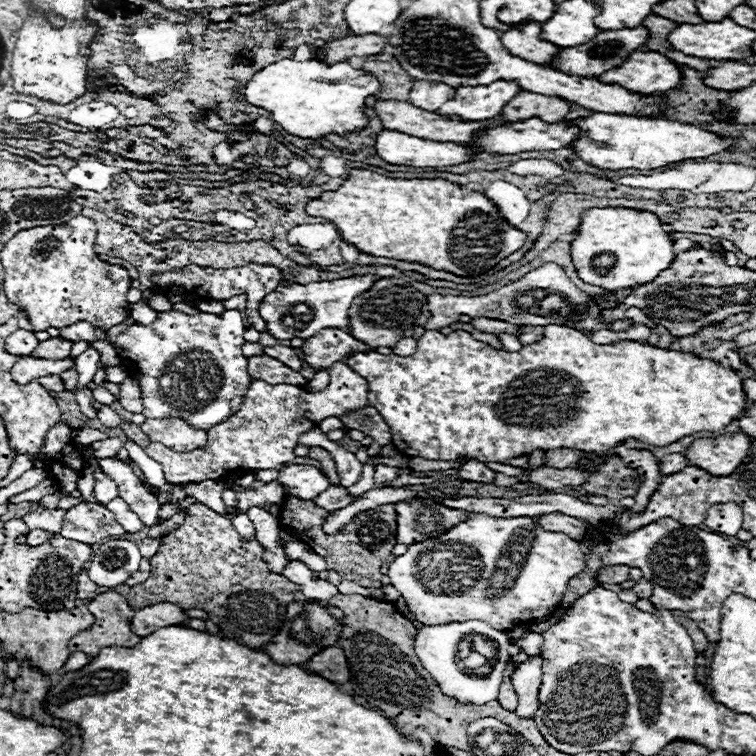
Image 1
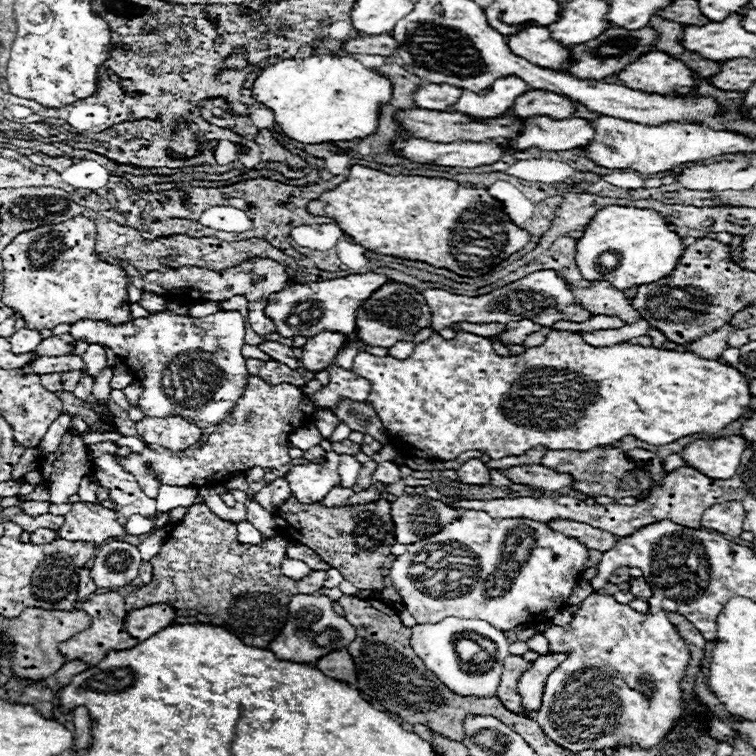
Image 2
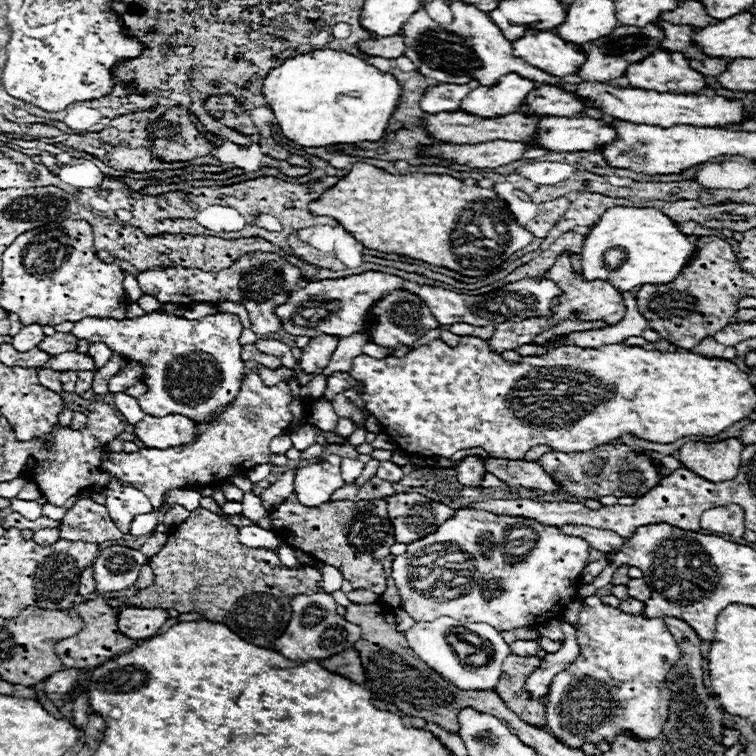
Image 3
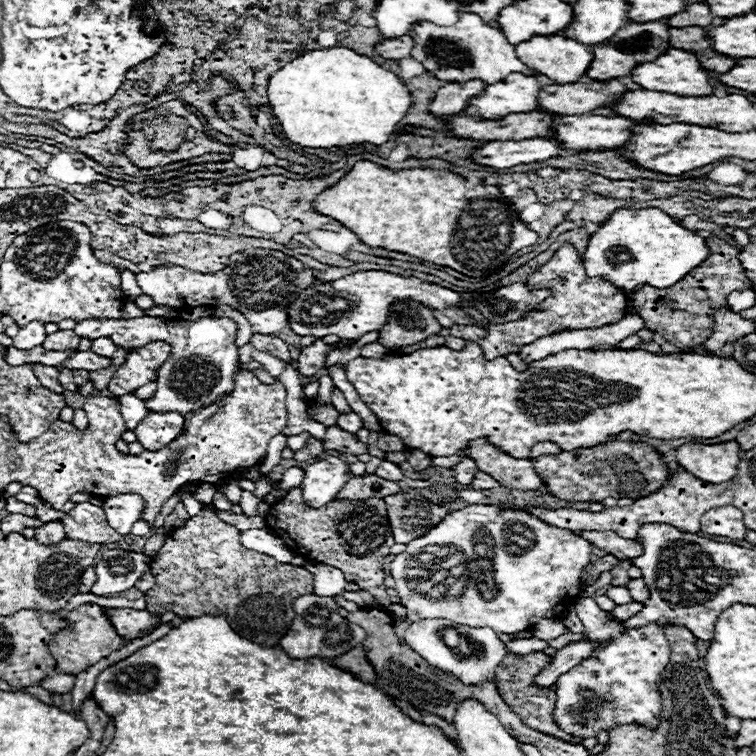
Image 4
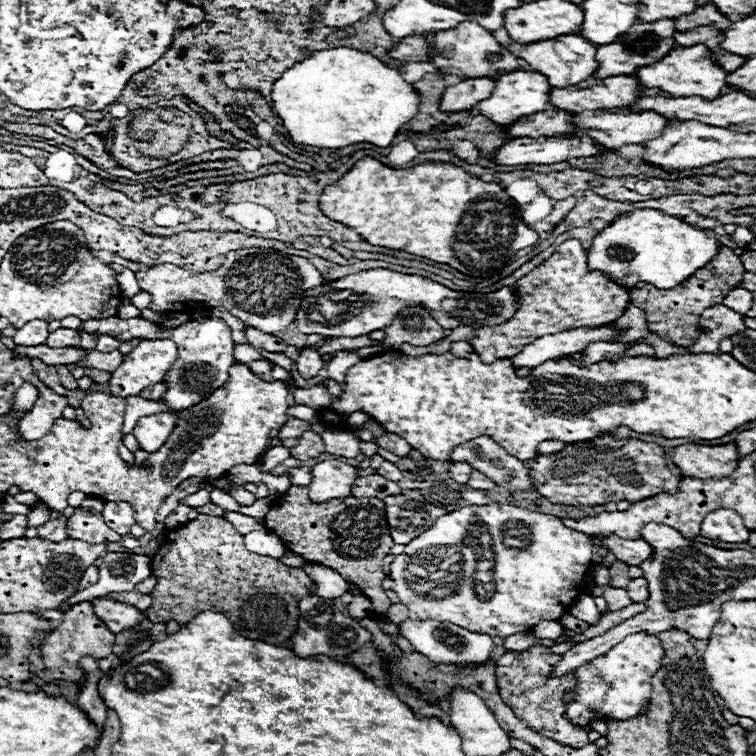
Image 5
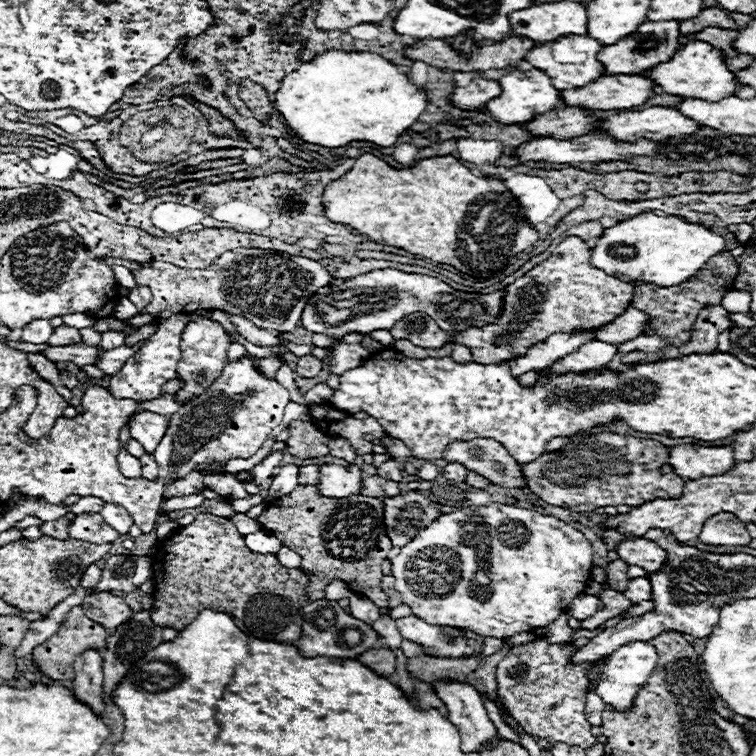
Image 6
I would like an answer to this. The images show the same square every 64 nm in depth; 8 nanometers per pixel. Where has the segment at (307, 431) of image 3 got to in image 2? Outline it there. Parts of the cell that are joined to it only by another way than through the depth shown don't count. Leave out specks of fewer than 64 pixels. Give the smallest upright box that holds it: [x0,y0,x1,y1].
[290,424,324,450]

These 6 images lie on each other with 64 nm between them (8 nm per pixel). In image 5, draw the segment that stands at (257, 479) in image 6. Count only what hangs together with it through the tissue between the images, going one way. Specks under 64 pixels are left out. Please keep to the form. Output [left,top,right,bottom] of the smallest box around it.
[258,446,290,472]

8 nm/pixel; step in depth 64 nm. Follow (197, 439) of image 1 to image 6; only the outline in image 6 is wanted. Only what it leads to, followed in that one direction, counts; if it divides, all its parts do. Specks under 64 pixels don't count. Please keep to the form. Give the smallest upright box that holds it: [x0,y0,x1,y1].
[130,412,168,454]

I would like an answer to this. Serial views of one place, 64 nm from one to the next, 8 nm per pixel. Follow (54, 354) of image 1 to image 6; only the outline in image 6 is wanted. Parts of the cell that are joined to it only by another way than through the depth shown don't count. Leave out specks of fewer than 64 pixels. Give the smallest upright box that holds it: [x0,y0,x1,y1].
[48,326,82,346]

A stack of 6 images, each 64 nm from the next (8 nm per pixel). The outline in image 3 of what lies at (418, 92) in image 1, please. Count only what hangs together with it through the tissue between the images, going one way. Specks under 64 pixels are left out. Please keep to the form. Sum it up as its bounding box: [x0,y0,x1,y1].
[420,86,476,114]

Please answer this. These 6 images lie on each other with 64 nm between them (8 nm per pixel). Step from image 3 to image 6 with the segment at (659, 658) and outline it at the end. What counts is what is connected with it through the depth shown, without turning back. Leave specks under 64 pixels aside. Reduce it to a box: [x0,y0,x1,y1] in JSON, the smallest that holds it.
[568,594,658,712]

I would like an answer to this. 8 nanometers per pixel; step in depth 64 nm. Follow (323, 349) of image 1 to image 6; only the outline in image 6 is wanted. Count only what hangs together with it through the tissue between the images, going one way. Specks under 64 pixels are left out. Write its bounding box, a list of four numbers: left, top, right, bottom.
[294,354,324,378]

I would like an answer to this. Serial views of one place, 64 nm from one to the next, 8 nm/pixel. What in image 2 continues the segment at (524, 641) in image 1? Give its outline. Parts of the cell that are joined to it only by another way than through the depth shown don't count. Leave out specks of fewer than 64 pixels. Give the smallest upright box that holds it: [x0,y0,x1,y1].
[526,634,548,654]

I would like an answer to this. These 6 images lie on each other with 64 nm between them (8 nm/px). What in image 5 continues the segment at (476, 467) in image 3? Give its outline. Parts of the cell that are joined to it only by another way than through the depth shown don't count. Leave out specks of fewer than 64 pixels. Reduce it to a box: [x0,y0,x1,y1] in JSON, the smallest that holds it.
[448,462,472,484]

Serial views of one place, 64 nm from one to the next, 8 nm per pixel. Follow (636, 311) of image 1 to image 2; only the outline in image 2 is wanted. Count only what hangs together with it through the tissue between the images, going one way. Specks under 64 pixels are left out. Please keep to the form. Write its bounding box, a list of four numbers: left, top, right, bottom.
[572,282,642,322]

